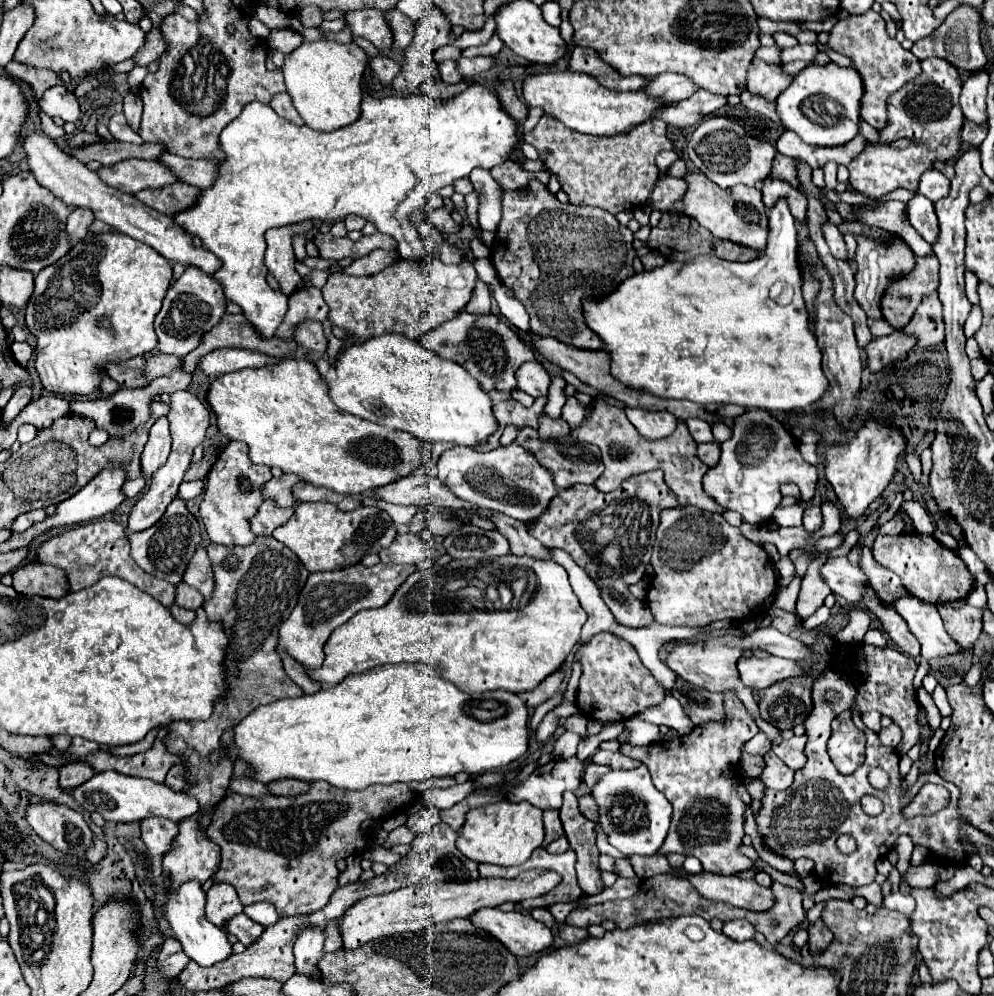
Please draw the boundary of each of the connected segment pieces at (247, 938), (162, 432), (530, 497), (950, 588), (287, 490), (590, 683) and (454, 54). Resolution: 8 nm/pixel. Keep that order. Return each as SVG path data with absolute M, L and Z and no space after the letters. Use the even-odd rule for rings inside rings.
M238 914L226 924L226 932L234 934L246 948L258 940L258 936L264 932L264 926L250 920L246 914Z
M162 416L154 422L148 434L148 442L142 452L142 476L150 478L168 458L170 454L170 430L168 430L168 420Z
M518 442L498 446L490 452L476 452L466 446L454 446L442 452L438 460L438 472L440 480L458 498L524 522L540 518L548 510L550 500L558 494L552 472L538 464L534 454L522 448Z
M908 532L898 536L878 534L872 544L872 554L880 566L886 566L888 570L900 576L904 588L914 598L926 600L930 604L964 600L976 584L972 572L966 568L960 556L954 550L942 546L934 536L928 534L920 534L920 532Z
M284 474L282 478L272 478L264 488L262 488L262 496L264 498L274 498L278 506L290 506L294 508L298 504L298 500L294 500L294 484L302 482L300 476L294 474Z
M598 634L590 644L578 646L576 656L582 662L576 706L584 718L596 722L622 722L664 700L664 690L644 668L634 646L622 638L612 634Z
M442 46L442 48L438 48L438 50L436 50L434 58L436 58L436 62L438 62L438 60L444 60L444 58L460 60L460 58L462 58L462 52L460 52L456 46Z

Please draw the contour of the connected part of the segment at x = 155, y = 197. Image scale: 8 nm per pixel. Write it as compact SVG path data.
M176 182L172 186L158 188L158 190L142 190L136 194L136 198L140 202L144 202L146 206L150 206L166 216L176 216L178 212L192 208L196 204L198 196L200 196L200 188L194 188L184 182Z

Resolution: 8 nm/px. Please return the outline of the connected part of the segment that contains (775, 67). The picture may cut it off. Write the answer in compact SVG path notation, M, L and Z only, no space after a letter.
M754 58L748 70L748 90L754 94L764 96L766 100L776 100L780 92L784 92L786 86L794 80L794 74L782 72L782 62L780 64L768 64L760 58Z

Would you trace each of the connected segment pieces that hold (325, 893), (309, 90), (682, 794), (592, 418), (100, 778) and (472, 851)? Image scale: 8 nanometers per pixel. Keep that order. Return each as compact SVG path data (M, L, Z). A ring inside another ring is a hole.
M326 782L310 784L310 790L300 796L262 796L250 798L228 792L228 796L218 804L212 824L208 826L208 838L220 846L220 866L214 872L212 884L232 884L238 892L238 898L244 906L254 902L270 902L280 918L286 916L302 916L324 908L338 888L338 868L336 862L340 858L358 856L370 844L362 834L362 822L366 818L384 818L396 814L408 802L412 804L418 796L414 786L408 784L392 784L392 786L370 786L364 790L338 790Z
M330 40L302 42L300 48L284 58L282 74L286 92L306 126L320 132L332 132L350 126L360 118L360 78L366 70L368 56L356 44L338 44Z
M726 692L724 696L726 696L726 714L730 718L726 724L708 722L708 724L696 726L690 734L686 734L686 740L682 740L682 738L671 739L670 750L666 750L662 742L654 742L654 744L642 746L642 748L624 744L622 754L646 764L646 768L652 774L654 786L664 792L664 796L670 800L670 804L674 808L670 832L666 836L666 844L662 844L658 854L668 856L672 852L678 852L684 856L694 856L702 862L706 872L730 876L730 874L736 874L742 870L750 870L754 866L750 858L746 858L742 852L738 852L738 848L742 846L742 838L744 838L744 822L746 822L744 812L746 812L748 804L740 798L740 794L736 790L736 774L734 772L736 772L744 742L748 742L756 732L760 732L760 728L754 724L754 720L746 712L744 704L736 698L736 694Z
M594 400L594 410L592 414L570 432L572 438L580 440L580 442L590 442L596 444L602 452L602 462L606 466L604 474L596 480L596 488L610 492L614 488L618 488L626 478L630 478L634 472L648 472L650 468L660 468L664 472L664 482L668 484L668 488L676 494L678 504L692 504L698 506L702 510L710 510L710 512L726 512L726 508L722 508L712 496L706 496L704 488L702 488L702 476L706 474L708 466L704 462L700 462L700 458L696 456L696 442L690 436L688 428L684 422L678 424L678 428L662 438L662 440L646 440L642 438L642 434L630 424L630 420L626 418L622 408L610 406L604 400Z
M118 772L94 774L86 784L72 790L72 796L84 806L84 810L96 810L98 814L102 814L106 822L140 822L150 816L162 816L172 822L180 822L184 818L196 816L196 812L200 810L198 800L186 792L174 792L166 784L156 784L154 780L146 778L122 776Z
M500 800L496 804L472 808L466 814L466 824L462 826L462 834L458 834L456 848L470 860L480 864L498 864L498 866L516 866L530 858L530 854L540 848L544 840L542 826L542 810L532 804L512 804L508 800Z

